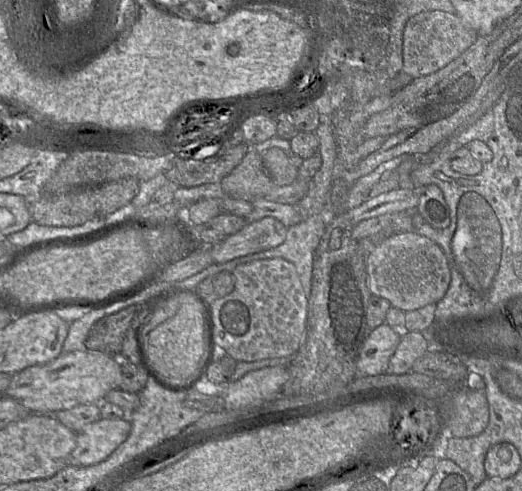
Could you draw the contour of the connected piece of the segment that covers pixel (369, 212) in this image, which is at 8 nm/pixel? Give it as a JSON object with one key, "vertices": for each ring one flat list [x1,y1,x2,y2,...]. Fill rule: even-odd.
{"vertices":[[424,187,413,189,397,188,373,197,353,209,347,211,352,227,362,220,398,213,405,210,417,210]]}

